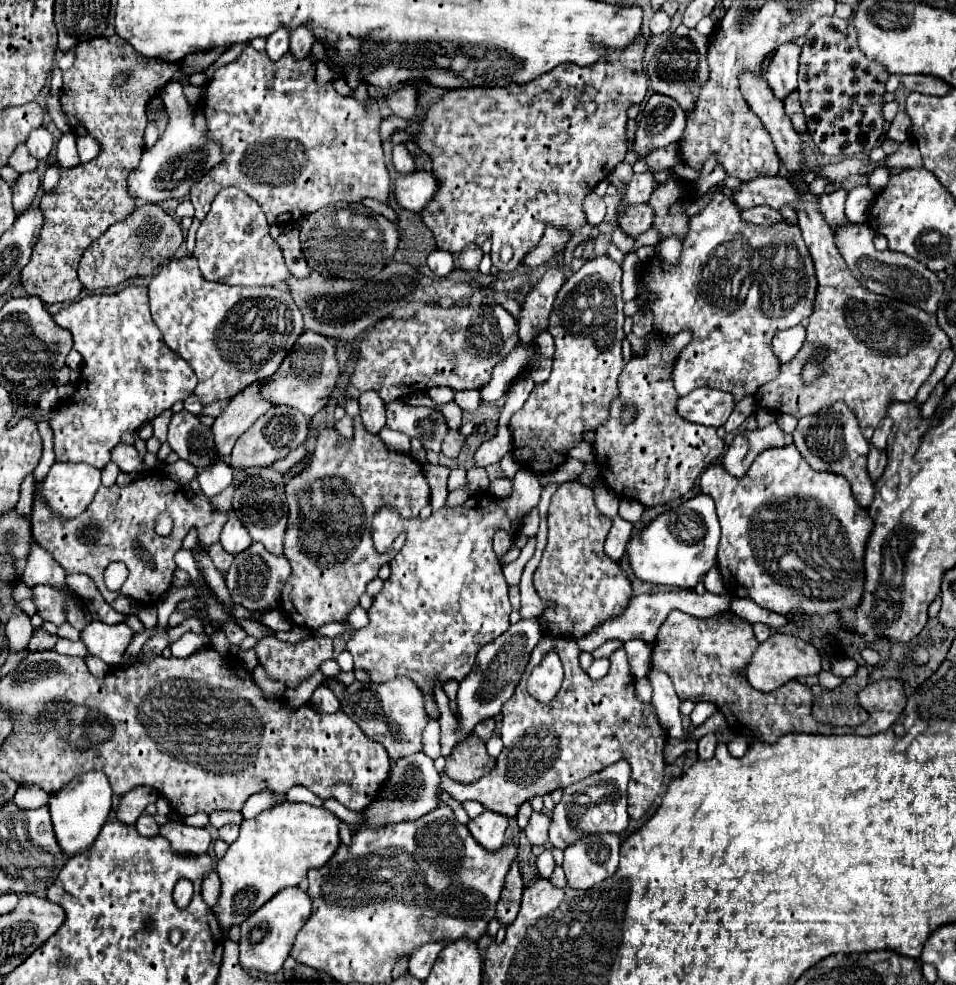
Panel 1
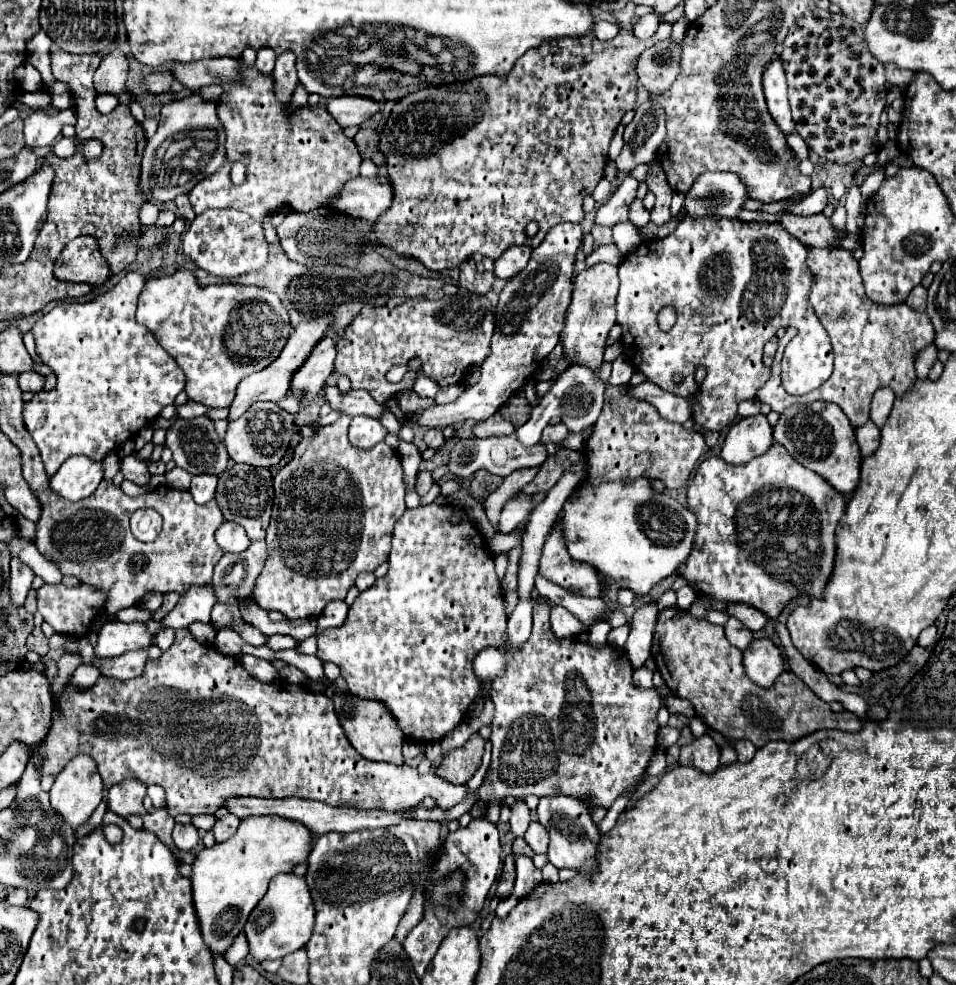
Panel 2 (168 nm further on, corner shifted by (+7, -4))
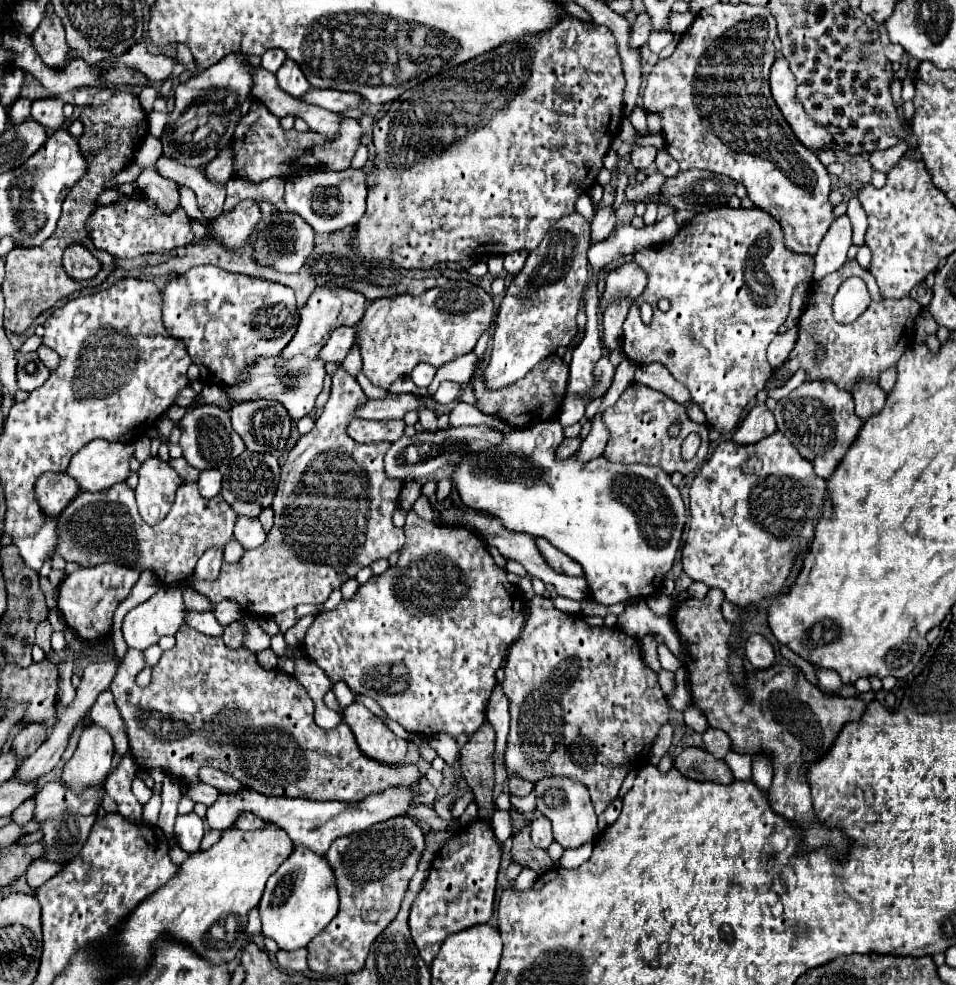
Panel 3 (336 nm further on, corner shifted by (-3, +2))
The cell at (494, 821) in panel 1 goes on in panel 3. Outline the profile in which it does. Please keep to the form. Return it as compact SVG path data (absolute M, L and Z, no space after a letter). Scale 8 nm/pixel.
M482 819L464 827L458 835L444 843L440 855L434 857L430 875L424 881L422 891L414 899L408 921L412 939L426 965L434 961L434 957L440 951L440 945L450 933L456 933L478 923L486 923L492 917L500 859L502 849L496 843L494 831Z

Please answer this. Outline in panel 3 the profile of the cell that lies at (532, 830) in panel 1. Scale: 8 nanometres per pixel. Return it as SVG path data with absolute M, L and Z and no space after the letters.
M510 777L510 793L516 795L516 797L526 797L530 795L532 791L532 783L526 781L526 779L520 779L520 777Z

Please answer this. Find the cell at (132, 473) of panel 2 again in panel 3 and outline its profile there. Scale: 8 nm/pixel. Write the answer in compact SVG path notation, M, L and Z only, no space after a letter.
M150 457L138 471L140 483L136 487L136 501L140 517L148 525L160 523L170 511L174 493L182 485L180 475L158 457Z

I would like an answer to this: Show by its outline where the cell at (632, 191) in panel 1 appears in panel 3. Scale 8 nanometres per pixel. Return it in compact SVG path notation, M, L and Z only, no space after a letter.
M604 205L596 211L592 221L592 241L604 241L616 229L616 213L612 207Z

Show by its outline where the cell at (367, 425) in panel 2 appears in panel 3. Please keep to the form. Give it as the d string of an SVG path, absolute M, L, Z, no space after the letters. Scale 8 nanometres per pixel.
M354 419L348 425L348 435L356 443L376 443L376 441L394 441L404 435L404 421L370 421Z

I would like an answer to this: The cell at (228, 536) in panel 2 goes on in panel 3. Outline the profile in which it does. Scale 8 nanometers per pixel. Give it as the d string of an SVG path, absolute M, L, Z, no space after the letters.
M238 517L236 525L234 525L234 539L238 543L242 543L244 549L258 549L264 543L266 533L264 533L258 519L254 519L254 517Z

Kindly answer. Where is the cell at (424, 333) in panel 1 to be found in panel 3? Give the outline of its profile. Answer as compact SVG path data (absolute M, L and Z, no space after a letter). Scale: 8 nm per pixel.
M448 281L444 285L438 285L434 289L428 289L426 293L414 297L414 295L398 295L392 299L378 299L372 301L366 309L364 317L356 325L356 345L360 349L362 361L364 361L364 375L372 381L372 385L388 389L396 379L410 375L410 371L416 367L416 363L430 363L436 369L446 365L448 361L454 361L466 353L470 353L476 345L476 341L490 331L494 317L494 301L492 297L480 287L470 281Z

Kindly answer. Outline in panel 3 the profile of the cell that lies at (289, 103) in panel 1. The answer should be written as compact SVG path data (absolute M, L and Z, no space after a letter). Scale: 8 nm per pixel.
M254 101L250 105L250 111L246 115L242 115L236 131L234 131L234 141L232 141L232 179L242 179L246 183L262 183L270 177L292 177L302 169L324 169L324 171L344 171L350 167L356 149L360 147L360 137L362 137L362 129L358 119L352 117L342 117L340 119L340 129L334 137L316 133L316 131L306 131L300 133L296 129L282 129L280 125L280 117L276 117L274 113L268 111L268 107L262 101Z

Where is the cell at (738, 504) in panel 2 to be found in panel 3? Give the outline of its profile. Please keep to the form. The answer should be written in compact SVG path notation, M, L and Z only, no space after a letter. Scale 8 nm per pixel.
M780 431L754 445L736 445L732 441L720 443L690 487L692 519L682 549L684 573L710 589L722 589L726 601L736 607L772 601L784 591L796 557L804 557L810 551L814 527L818 525L818 517L822 517L826 503L826 481L814 475L812 463L802 459L796 447Z

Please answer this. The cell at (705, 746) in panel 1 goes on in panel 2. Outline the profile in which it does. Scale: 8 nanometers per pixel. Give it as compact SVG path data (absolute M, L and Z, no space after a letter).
M702 735L692 743L682 745L678 765L694 767L700 769L702 773L714 773L720 767L718 759L720 759L720 747L712 741L712 737Z

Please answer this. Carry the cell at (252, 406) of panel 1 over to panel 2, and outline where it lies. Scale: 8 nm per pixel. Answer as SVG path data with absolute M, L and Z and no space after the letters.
M322 315L322 317L306 319L306 321L298 323L298 325L292 329L288 341L286 341L282 353L276 357L276 361L272 361L266 369L248 375L248 377L238 385L236 399L234 399L234 403L230 405L230 417L228 417L228 421L230 421L232 417L240 417L240 413L244 413L244 411L246 411L252 403L256 403L256 401L272 401L272 403L274 403L274 401L282 399L282 397L286 395L286 389L290 387L292 375L296 373L296 369L300 369L300 365L302 365L302 363L306 361L306 357L312 353L314 345L326 335L326 331L328 331L328 327L330 327L332 323L334 323L334 317L332 317L332 315Z

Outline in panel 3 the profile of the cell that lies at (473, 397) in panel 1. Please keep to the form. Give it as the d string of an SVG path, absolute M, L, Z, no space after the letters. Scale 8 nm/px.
M444 381L438 391L434 393L434 401L446 405L446 403L452 403L456 401L456 397L460 395L460 383L452 383L452 381Z

